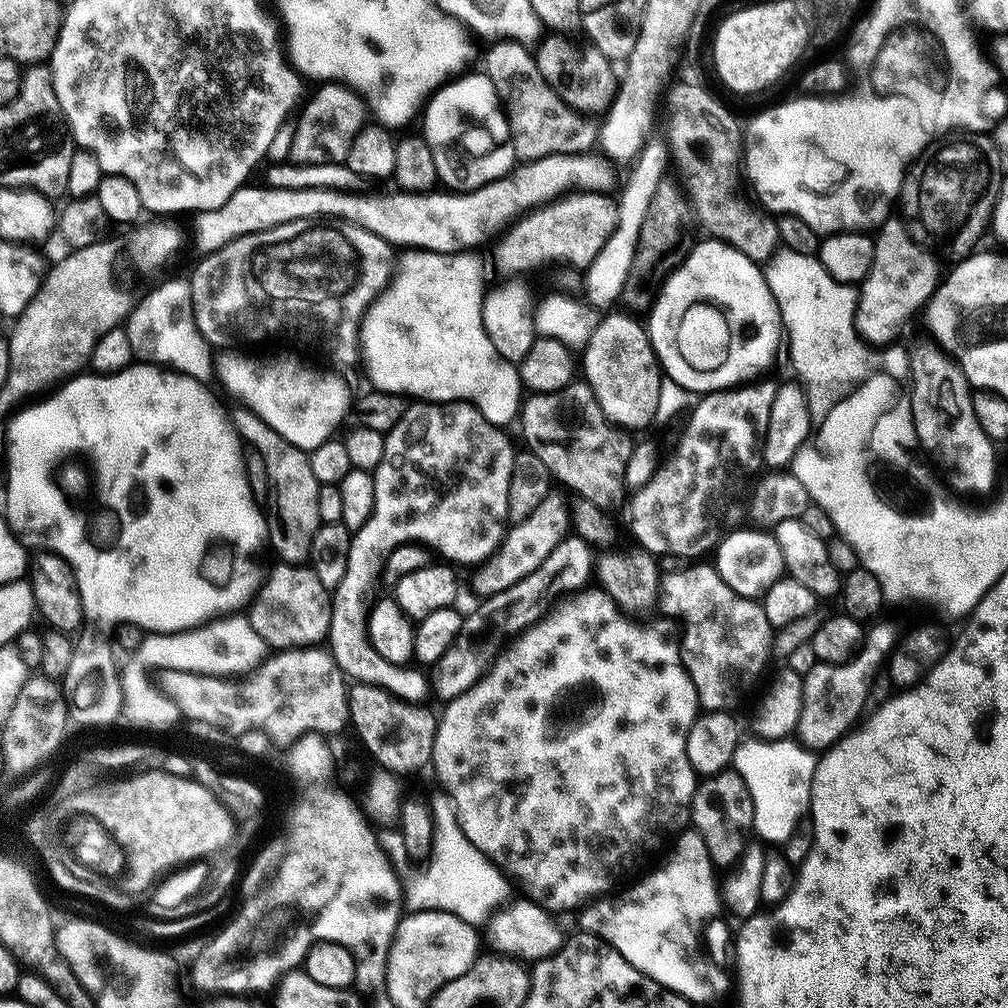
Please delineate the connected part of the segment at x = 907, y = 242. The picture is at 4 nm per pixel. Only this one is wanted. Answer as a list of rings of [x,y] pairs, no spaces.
[[[889,218],[875,229],[872,241],[872,265],[870,274],[864,276],[863,284],[859,285],[860,297],[854,300],[854,327],[861,340],[869,346],[892,346],[897,343],[900,331],[908,324],[908,319],[916,311],[923,309],[932,295],[936,293],[936,285],[942,279],[942,271],[936,265],[937,257],[927,248],[916,243],[908,233],[907,223],[900,218]]]

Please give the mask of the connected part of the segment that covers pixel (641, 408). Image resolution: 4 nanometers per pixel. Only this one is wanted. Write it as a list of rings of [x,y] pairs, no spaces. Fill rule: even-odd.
[[[613,311],[604,321],[593,327],[582,349],[582,376],[592,387],[598,406],[617,428],[644,428],[656,419],[662,369],[648,337],[648,329],[635,315]],[[628,315],[628,316],[623,316]]]

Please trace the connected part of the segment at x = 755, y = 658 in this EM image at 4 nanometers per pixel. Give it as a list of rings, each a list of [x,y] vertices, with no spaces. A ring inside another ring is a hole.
[[[711,563],[708,564],[692,564],[689,568],[676,568],[673,572],[666,571],[659,577],[659,599],[658,608],[661,608],[668,616],[680,620],[680,624],[684,627],[684,633],[678,636],[678,647],[680,649],[680,657],[684,663],[684,668],[690,674],[690,682],[694,682],[694,690],[696,696],[700,700],[700,708],[709,712],[719,712],[721,710],[731,709],[732,703],[759,678],[767,666],[768,660],[772,656],[772,637],[774,629],[770,626],[770,622],[766,622],[766,610],[760,600],[751,600],[742,594],[734,594],[734,590],[730,590],[730,586],[726,586],[726,582],[722,582],[722,578],[718,574],[718,570]]]

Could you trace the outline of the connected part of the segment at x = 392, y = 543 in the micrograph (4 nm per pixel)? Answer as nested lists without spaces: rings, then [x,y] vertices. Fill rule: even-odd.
[[[416,402],[406,410],[403,418],[396,423],[394,427],[386,433],[384,437],[384,457],[382,462],[374,470],[374,510],[372,516],[365,522],[359,530],[353,535],[350,542],[350,554],[346,562],[346,574],[342,582],[331,593],[332,597],[332,617],[330,618],[330,630],[328,632],[368,632],[368,614],[370,611],[370,599],[368,595],[372,592],[372,587],[376,584],[376,579],[381,579],[384,563],[388,560],[388,555],[394,549],[403,544],[423,544],[429,549],[441,552],[445,561],[453,565],[472,564],[479,566],[492,555],[500,546],[501,540],[504,539],[506,525],[509,523],[508,518],[508,495],[510,494],[510,474],[514,470],[517,449],[512,448],[508,441],[508,436],[503,427],[491,424],[483,414],[480,413],[473,404],[463,402]]]

